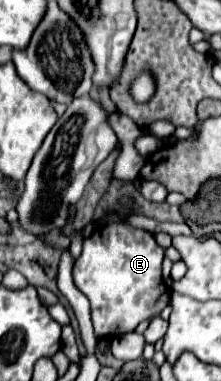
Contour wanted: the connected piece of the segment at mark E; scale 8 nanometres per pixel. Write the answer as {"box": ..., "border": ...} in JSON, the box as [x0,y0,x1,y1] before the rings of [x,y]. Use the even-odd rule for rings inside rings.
{"box":[74,224,170,338],"border":[[[108,224],[84,240],[80,258],[74,264],[74,282],[92,306],[92,322],[98,338],[112,338],[132,332],[142,320],[160,314],[170,300],[170,288],[162,278],[162,248],[146,230],[132,230],[128,224]]]}

